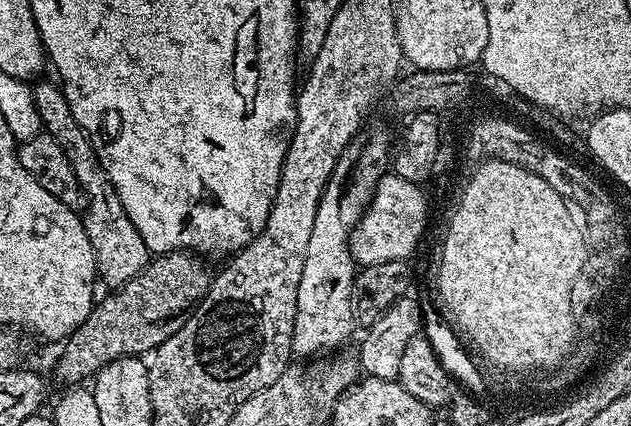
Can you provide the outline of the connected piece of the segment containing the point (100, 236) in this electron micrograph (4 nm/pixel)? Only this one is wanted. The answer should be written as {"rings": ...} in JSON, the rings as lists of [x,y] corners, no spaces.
{"rings":[[[39,80],[33,86],[34,106],[42,120],[42,128],[60,143],[60,151],[68,155],[68,163],[72,163],[72,171],[76,171],[76,183],[86,196],[86,207],[82,217],[82,225],[86,228],[88,243],[92,243],[94,262],[98,268],[98,277],[108,287],[119,287],[128,283],[142,272],[152,260],[144,239],[140,239],[140,231],[132,227],[132,219],[124,211],[124,203],[120,203],[120,195],[116,195],[116,187],[112,187],[112,179],[108,179],[108,171],[98,161],[96,151],[90,142],[90,136],[76,123],[76,115],[72,115],[72,107],[68,107],[68,99],[62,93],[61,84],[53,85],[50,81]]]}

